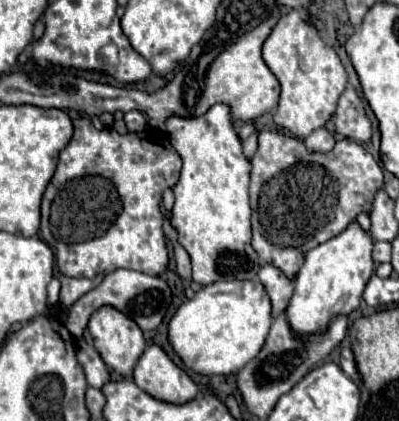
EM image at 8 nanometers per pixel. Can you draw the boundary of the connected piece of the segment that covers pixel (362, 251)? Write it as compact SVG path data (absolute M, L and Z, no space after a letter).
M353 222L353 226L347 226L341 234L337 234L337 238L331 238L305 254L305 264L295 278L295 292L287 306L287 318L295 334L321 332L337 314L351 314L359 306L365 284L375 270L371 252L371 234L363 230L359 222Z

